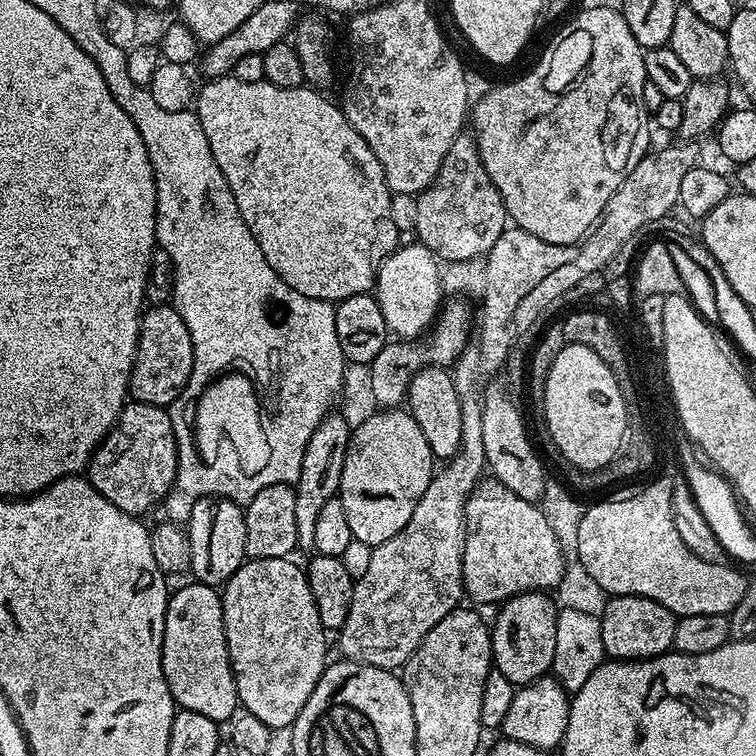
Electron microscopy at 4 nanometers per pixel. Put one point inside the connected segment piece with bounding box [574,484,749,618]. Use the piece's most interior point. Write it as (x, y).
(630, 546)

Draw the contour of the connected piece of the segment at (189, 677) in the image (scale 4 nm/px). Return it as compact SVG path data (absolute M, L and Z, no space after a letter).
M191 582L185 588L171 593L166 606L166 630L162 642L162 670L170 686L170 694L183 710L194 710L194 714L206 714L206 718L226 722L237 708L236 683L224 629L224 601L213 585Z

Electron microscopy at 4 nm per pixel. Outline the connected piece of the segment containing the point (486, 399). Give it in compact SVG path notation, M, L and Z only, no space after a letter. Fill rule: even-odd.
M496 384L489 388L487 385L482 392L482 446L486 446L486 464L491 475L502 482L502 486L514 490L518 498L536 502L543 494L540 490L540 471L546 468L546 464L532 449L532 440L528 437L528 428L524 425L519 406L501 388Z

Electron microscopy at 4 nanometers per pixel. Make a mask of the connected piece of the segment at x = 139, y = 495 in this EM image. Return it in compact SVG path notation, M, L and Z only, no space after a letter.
M128 402L124 405L122 419L108 433L86 469L86 479L118 510L131 516L143 517L152 507L159 505L176 481L178 446L168 408L153 404Z

